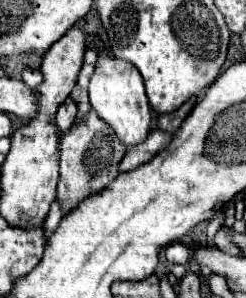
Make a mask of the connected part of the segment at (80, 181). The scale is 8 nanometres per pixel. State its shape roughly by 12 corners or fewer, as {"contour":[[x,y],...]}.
{"contour":[[95,111],[61,137],[67,215],[121,173],[125,147]]}

